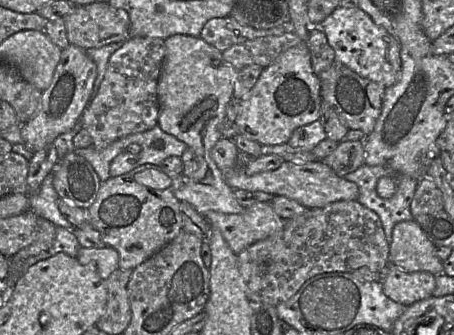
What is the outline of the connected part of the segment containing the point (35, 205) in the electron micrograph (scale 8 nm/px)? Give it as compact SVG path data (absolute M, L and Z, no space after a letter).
M50 172L40 188L28 195L30 209L38 217L43 217L53 223L56 227L63 227L73 230L72 224L62 215L58 208L59 196L53 186L53 172Z

